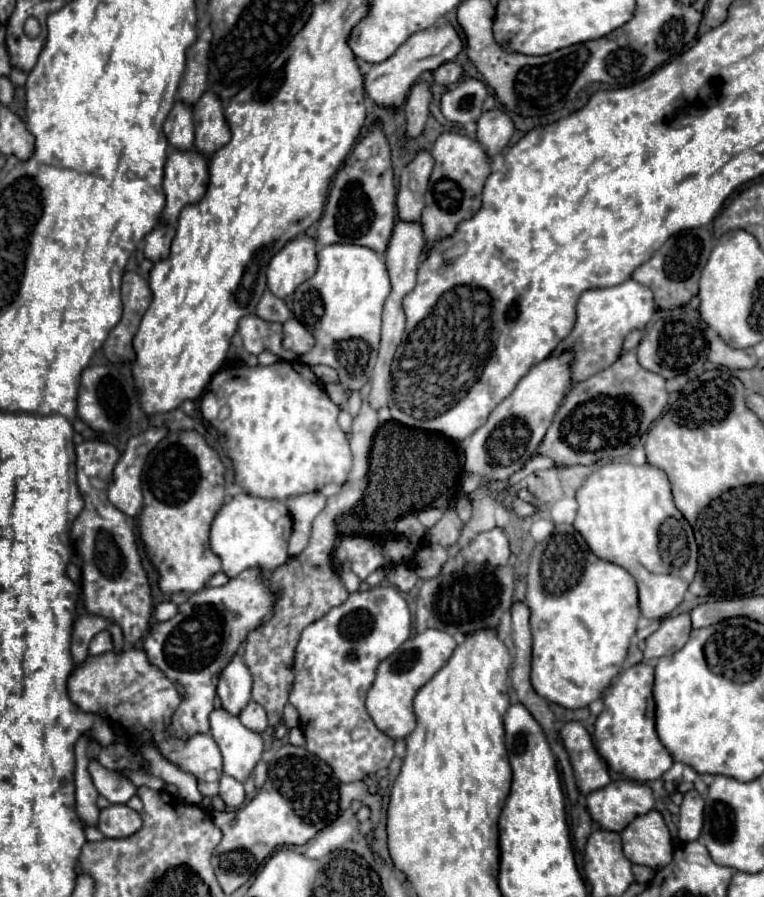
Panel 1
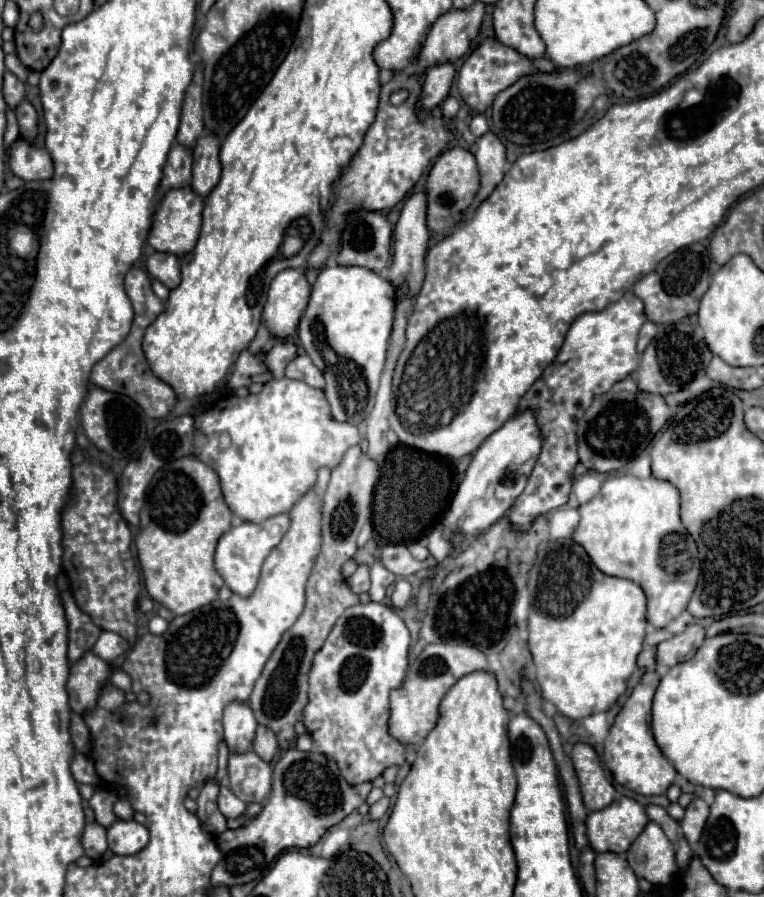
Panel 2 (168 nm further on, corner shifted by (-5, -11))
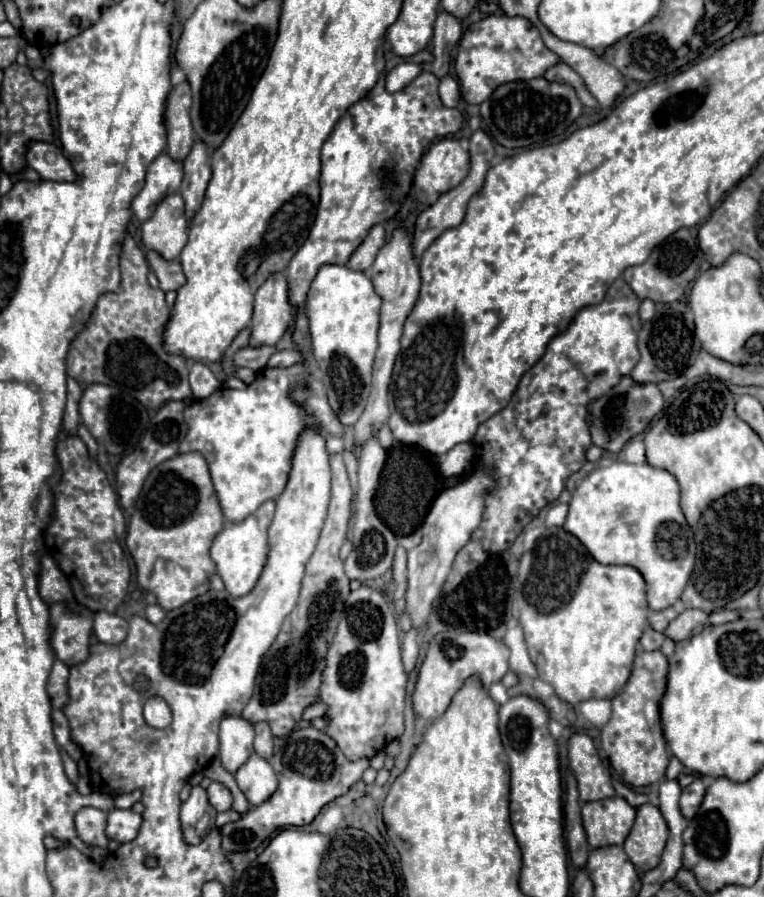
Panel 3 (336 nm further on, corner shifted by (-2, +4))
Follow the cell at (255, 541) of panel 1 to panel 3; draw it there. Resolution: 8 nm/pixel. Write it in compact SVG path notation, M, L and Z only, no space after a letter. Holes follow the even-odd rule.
M266 501L256 513L248 515L240 523L228 523L212 541L210 547L210 557L216 563L216 569L226 585L226 591L232 593L234 597L246 595L258 581L264 563L266 563L266 553L268 553L268 541L266 541L266 531L274 519L274 501Z

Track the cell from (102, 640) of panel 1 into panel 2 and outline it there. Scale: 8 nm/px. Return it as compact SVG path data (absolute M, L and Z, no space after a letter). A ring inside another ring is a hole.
M101 632L99 640L93 646L93 652L103 658L105 662L115 662L117 658L121 658L127 650L129 650L129 642L123 640L119 634L115 632Z

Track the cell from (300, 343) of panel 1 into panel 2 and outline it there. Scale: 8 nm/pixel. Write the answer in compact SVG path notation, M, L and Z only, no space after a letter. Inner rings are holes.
M285 340L275 344L275 348L271 348L271 352L265 354L263 364L267 366L267 370L271 372L273 378L283 378L283 370L289 364L289 360L293 360L297 356L297 348L293 342Z

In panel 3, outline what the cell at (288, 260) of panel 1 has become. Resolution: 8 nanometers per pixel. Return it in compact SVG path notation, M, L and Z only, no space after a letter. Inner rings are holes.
M272 273L256 291L250 345L276 345L292 321L292 309L286 275Z

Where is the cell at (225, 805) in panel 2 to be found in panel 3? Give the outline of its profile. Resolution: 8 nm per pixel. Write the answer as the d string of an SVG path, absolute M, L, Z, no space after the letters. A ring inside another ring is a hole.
M212 781L208 787L208 799L216 811L226 811L232 807L232 793L218 781Z

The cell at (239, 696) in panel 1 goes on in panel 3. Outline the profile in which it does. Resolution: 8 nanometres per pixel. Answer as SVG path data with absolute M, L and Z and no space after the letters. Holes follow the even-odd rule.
M224 715L220 721L220 761L236 773L248 761L254 743L254 725L242 715Z

